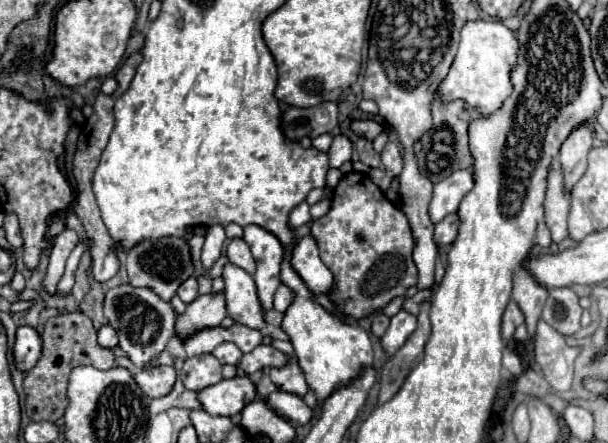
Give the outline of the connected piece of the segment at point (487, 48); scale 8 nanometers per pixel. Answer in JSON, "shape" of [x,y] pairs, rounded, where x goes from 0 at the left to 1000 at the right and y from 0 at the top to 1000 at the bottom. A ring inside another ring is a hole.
{"shape":[[[768,45],[758,68],[758,95],[752,126],[738,153],[738,167],[719,199],[719,221],[729,230],[742,226],[765,226],[778,244],[785,244],[794,262],[804,262],[817,248],[827,226],[840,212],[844,194],[837,185],[837,167],[850,144],[850,113],[854,99],[847,90],[844,68],[827,59],[817,45]]]}

